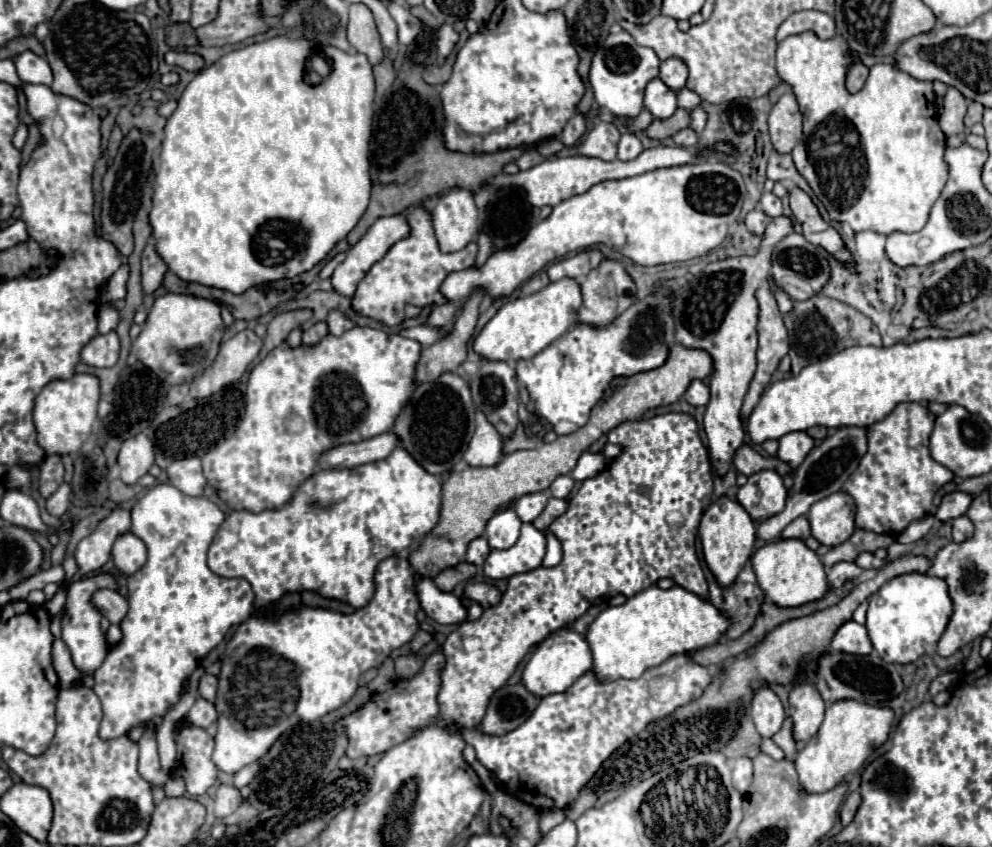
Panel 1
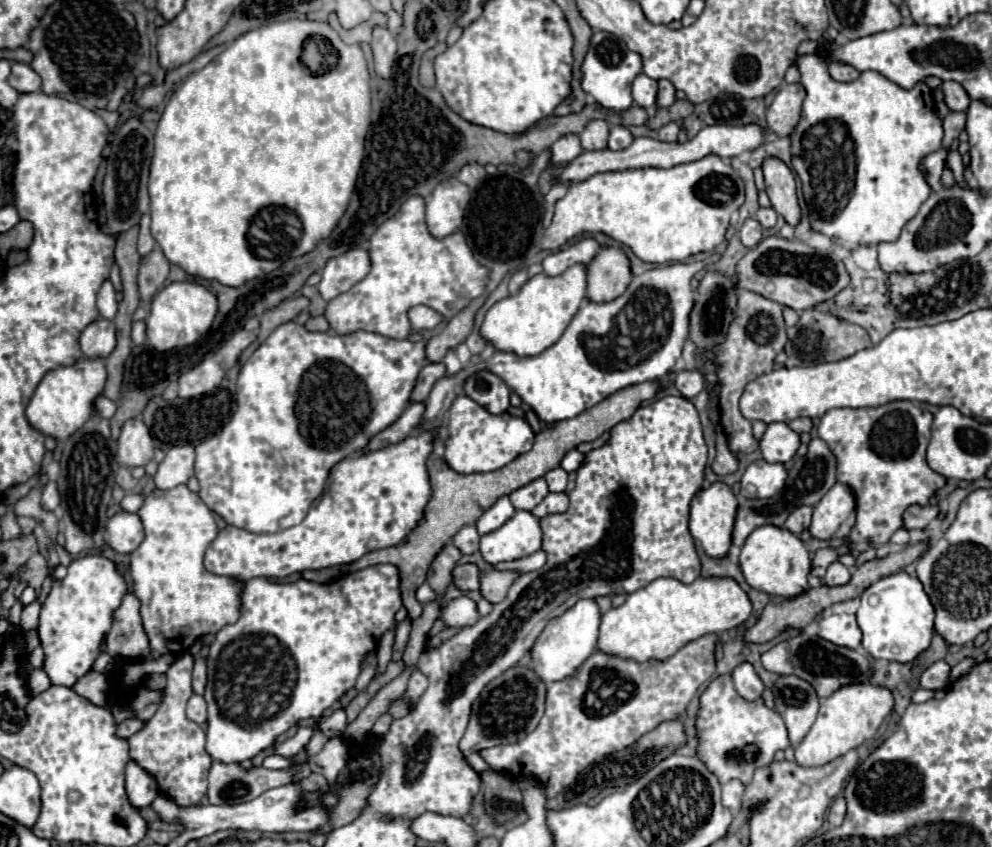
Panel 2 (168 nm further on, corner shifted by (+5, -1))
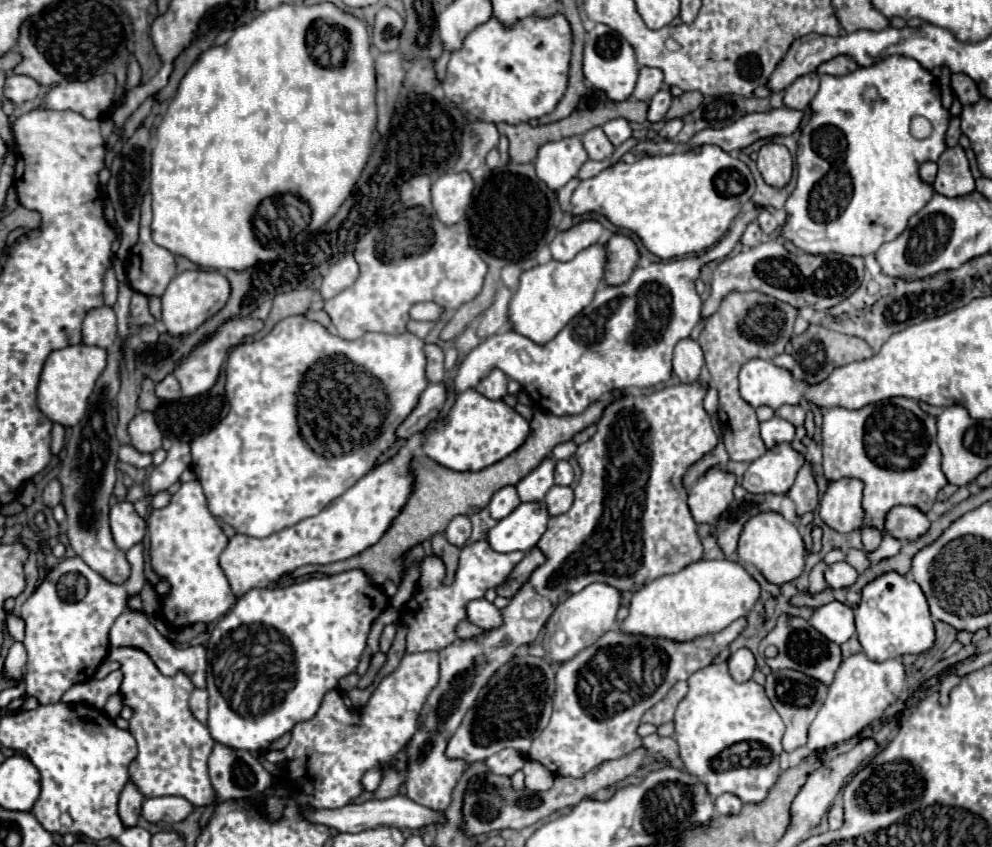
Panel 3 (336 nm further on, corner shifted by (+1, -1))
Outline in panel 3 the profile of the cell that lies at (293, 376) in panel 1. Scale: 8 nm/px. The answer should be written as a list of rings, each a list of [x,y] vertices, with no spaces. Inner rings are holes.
[[[304,315],[286,317],[280,323],[276,323],[274,329],[266,337],[234,347],[228,353],[228,361],[226,361],[226,399],[228,399],[230,411],[212,431],[198,435],[190,443],[192,471],[196,473],[204,489],[204,497],[206,497],[210,513],[216,519],[232,525],[238,533],[244,533],[250,537],[268,537],[286,527],[296,525],[298,521],[306,517],[318,515],[332,499],[336,499],[346,489],[350,489],[358,479],[362,479],[374,467],[376,459],[396,443],[396,429],[412,413],[422,391],[428,387],[426,355],[422,347],[424,347],[424,341],[412,333],[400,333],[400,335],[366,333],[360,339],[346,341],[338,335],[330,335],[320,323],[310,321]]]

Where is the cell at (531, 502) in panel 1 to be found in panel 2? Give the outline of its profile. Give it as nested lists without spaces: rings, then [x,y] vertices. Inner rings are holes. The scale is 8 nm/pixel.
[[[536,479],[514,493],[510,493],[510,501],[518,511],[532,511],[536,505],[542,503],[542,499],[548,495],[548,485],[544,479]]]

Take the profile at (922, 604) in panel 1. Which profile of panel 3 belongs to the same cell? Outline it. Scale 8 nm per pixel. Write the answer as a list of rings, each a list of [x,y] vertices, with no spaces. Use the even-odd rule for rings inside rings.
[[[894,571],[868,583],[862,589],[862,601],[856,607],[856,633],[864,653],[878,663],[906,653],[920,655],[928,651],[934,645],[934,621],[918,583]]]

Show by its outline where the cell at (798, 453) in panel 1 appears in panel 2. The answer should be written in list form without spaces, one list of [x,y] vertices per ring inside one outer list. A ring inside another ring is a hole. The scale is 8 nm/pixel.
[[[770,423],[762,441],[760,451],[768,463],[788,463],[796,457],[800,437],[786,423]]]

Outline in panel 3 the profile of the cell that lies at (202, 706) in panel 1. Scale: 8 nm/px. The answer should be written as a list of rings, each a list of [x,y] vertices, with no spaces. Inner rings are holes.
[[[194,689],[192,691],[190,711],[200,723],[206,723],[206,719],[208,719],[208,691],[206,689]]]

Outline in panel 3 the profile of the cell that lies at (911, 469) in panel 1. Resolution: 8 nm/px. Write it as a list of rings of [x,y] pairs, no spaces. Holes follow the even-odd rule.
[[[892,397],[880,403],[866,405],[862,409],[844,409],[832,407],[824,413],[822,423],[824,437],[824,475],[828,481],[836,481],[842,477],[856,477],[864,481],[864,523],[874,525],[882,531],[882,523],[886,511],[894,505],[912,505],[922,513],[928,513],[936,501],[938,491],[948,483],[940,469],[940,449],[936,445],[936,417],[924,413],[918,401],[908,397]]]

